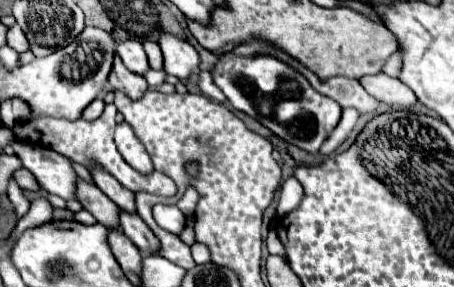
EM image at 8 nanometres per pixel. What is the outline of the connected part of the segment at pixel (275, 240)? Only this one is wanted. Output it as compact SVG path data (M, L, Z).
M273 229L269 231L269 237L267 237L267 249L269 249L271 255L285 255L283 245L281 245L281 241L279 241L279 237L277 237L277 233Z

